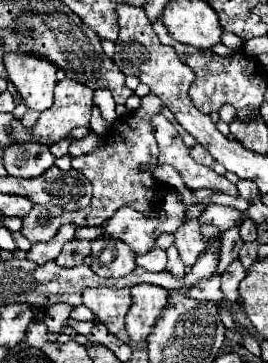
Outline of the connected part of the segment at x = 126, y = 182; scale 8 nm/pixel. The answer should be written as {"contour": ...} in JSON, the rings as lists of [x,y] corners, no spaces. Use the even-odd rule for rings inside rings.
{"contour":[[[152,93],[144,96],[141,98],[138,110],[128,112],[126,116],[122,116],[122,118],[118,118],[118,120],[114,120],[110,124],[114,133],[111,131],[109,133],[106,132],[106,138],[104,138],[104,142],[100,142],[98,148],[94,148],[92,152],[88,152],[88,154],[80,156],[80,158],[72,158],[72,168],[78,170],[84,178],[94,180],[94,198],[82,210],[74,210],[74,212],[62,210],[62,214],[58,218],[52,218],[44,226],[34,224],[34,218],[30,218],[30,214],[24,216],[22,218],[22,234],[30,240],[30,244],[46,242],[48,238],[54,238],[56,230],[64,222],[76,224],[76,226],[100,226],[100,222],[108,220],[120,206],[132,206],[134,210],[138,210],[142,214],[152,214],[152,211],[160,208],[160,200],[162,205],[166,190],[162,188],[163,184],[160,181],[152,178],[152,172],[150,172],[154,166],[158,166],[159,154],[158,144],[154,138],[152,128],[150,128],[149,118],[152,118],[154,114],[162,112],[167,118],[170,118],[170,122],[174,123],[178,132],[182,134],[184,144],[188,146],[190,156],[196,162],[200,162],[204,166],[214,166],[214,158],[208,154],[208,150],[204,150],[204,146],[200,146],[186,130],[182,130],[182,126],[176,122],[172,112],[164,103],[160,102],[162,101]],[[142,166],[146,166],[146,170],[142,170]]]}

